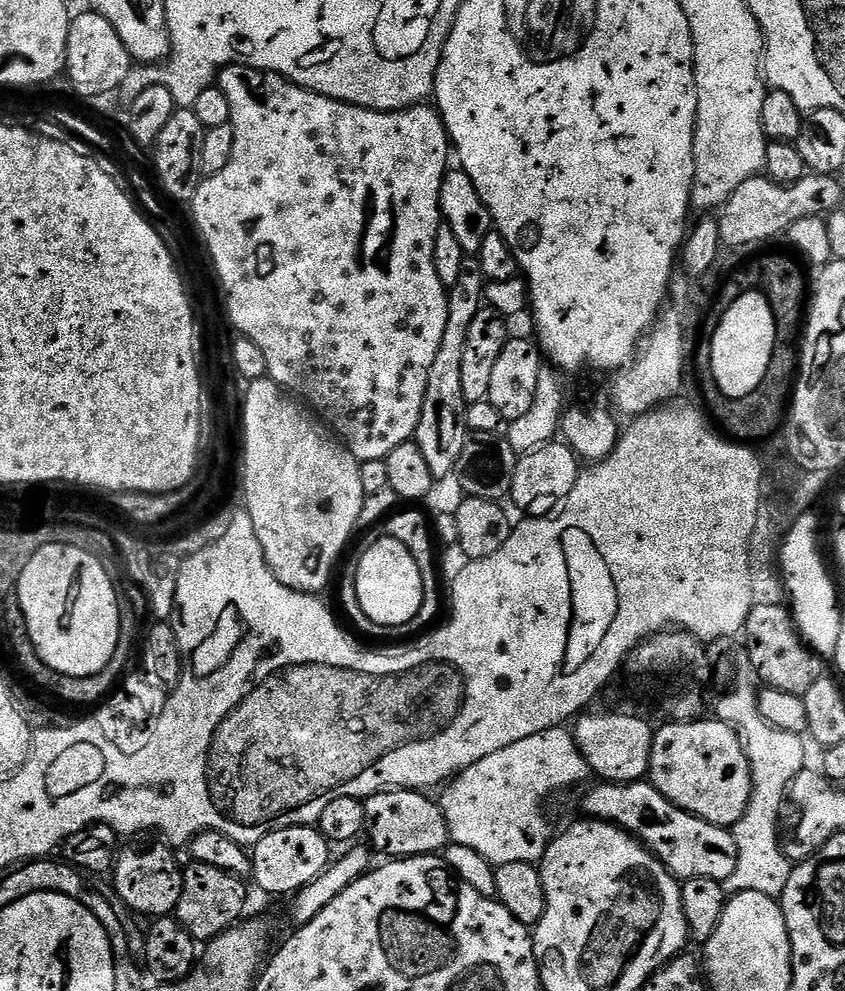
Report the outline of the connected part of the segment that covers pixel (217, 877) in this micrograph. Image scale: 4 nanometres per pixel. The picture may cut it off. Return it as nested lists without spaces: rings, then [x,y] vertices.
[[[197,862],[189,865],[183,869],[182,894],[174,916],[197,942],[207,942],[222,935],[245,915],[244,903],[248,900],[248,892],[244,889],[245,881],[226,870]]]

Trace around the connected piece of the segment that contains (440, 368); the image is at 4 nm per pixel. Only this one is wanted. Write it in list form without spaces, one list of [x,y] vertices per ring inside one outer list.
[[[468,258],[462,266],[462,274],[458,274],[458,282],[447,289],[446,330],[442,333],[442,346],[438,346],[438,354],[434,354],[434,366],[430,366],[426,398],[422,402],[422,418],[418,418],[414,437],[418,450],[422,450],[422,458],[426,458],[426,466],[430,466],[433,481],[447,480],[455,473],[458,458],[462,458],[462,450],[470,439],[469,404],[466,402],[466,394],[462,394],[462,354],[466,347],[466,333],[474,322],[474,314],[485,307],[485,287],[486,281],[479,259]]]

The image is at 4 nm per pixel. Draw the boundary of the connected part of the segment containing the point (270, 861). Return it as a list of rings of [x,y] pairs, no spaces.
[[[319,827],[279,828],[268,832],[251,849],[251,879],[264,892],[272,896],[295,894],[323,874],[330,863],[330,842],[321,834]]]

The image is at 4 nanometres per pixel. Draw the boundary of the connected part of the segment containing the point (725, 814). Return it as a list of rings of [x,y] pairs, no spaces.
[[[697,718],[687,722],[664,722],[661,728],[657,727],[655,729],[652,737],[652,753],[650,754],[650,766],[648,767],[647,779],[671,804],[678,806],[683,812],[688,812],[692,816],[701,816],[706,822],[718,824],[721,828],[731,829],[732,825],[737,824],[746,814],[748,803],[752,797],[752,771],[750,770],[750,762],[746,758],[746,750],[742,746],[740,735],[730,725],[724,724],[721,720],[715,718],[709,718],[709,720],[704,719]]]

